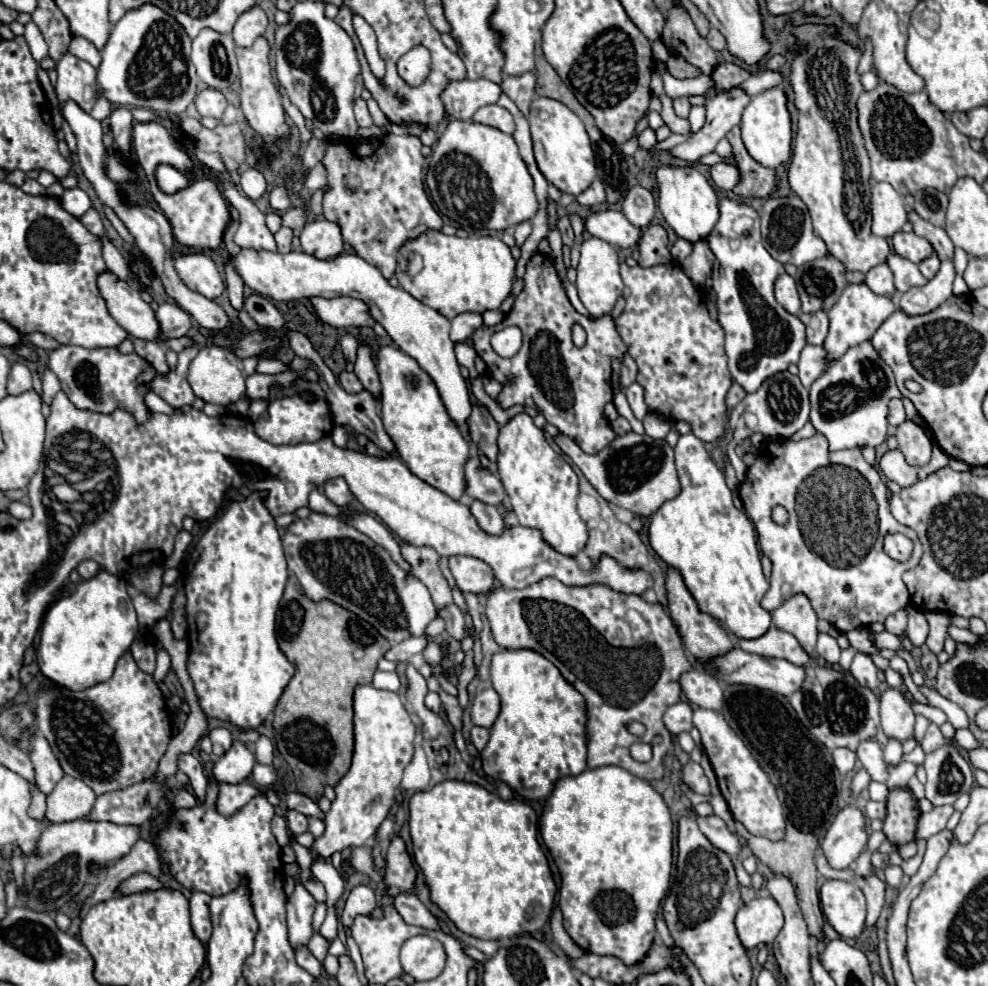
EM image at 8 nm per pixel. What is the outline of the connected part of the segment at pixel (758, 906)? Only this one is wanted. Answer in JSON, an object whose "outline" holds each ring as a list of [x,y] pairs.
{"outline":[[[770,896],[752,898],[742,904],[736,914],[736,930],[744,948],[756,948],[758,944],[770,944],[784,926],[784,916],[778,902]]]}

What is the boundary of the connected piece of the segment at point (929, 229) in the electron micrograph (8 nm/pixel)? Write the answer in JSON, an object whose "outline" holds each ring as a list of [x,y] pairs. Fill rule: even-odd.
{"outline":[[[910,212],[908,214],[908,220],[914,224],[914,232],[922,238],[926,238],[932,248],[934,248],[934,254],[940,258],[940,260],[952,260],[954,258],[954,244],[952,240],[948,238],[946,230],[944,228],[938,228],[926,220],[922,220],[916,212]]]}

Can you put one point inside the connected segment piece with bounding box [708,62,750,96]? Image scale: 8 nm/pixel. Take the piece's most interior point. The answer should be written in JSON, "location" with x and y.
{"location":[725,75]}

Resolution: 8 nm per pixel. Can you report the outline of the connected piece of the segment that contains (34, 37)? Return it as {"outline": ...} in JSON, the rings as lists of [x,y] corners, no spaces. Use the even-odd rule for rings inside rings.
{"outline":[[[29,22],[25,25],[24,39],[28,44],[32,57],[40,63],[48,55],[48,45],[36,24]]]}

